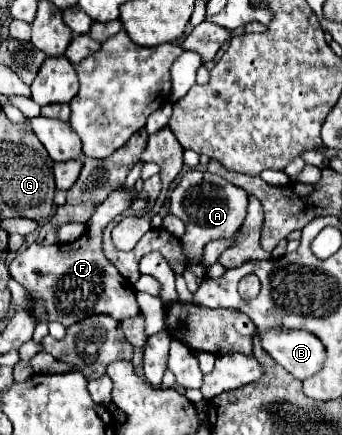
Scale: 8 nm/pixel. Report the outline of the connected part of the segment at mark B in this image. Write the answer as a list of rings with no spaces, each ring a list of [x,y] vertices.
[[[265,329],[259,331],[259,339],[263,351],[297,379],[315,375],[325,361],[325,347],[313,333]]]

